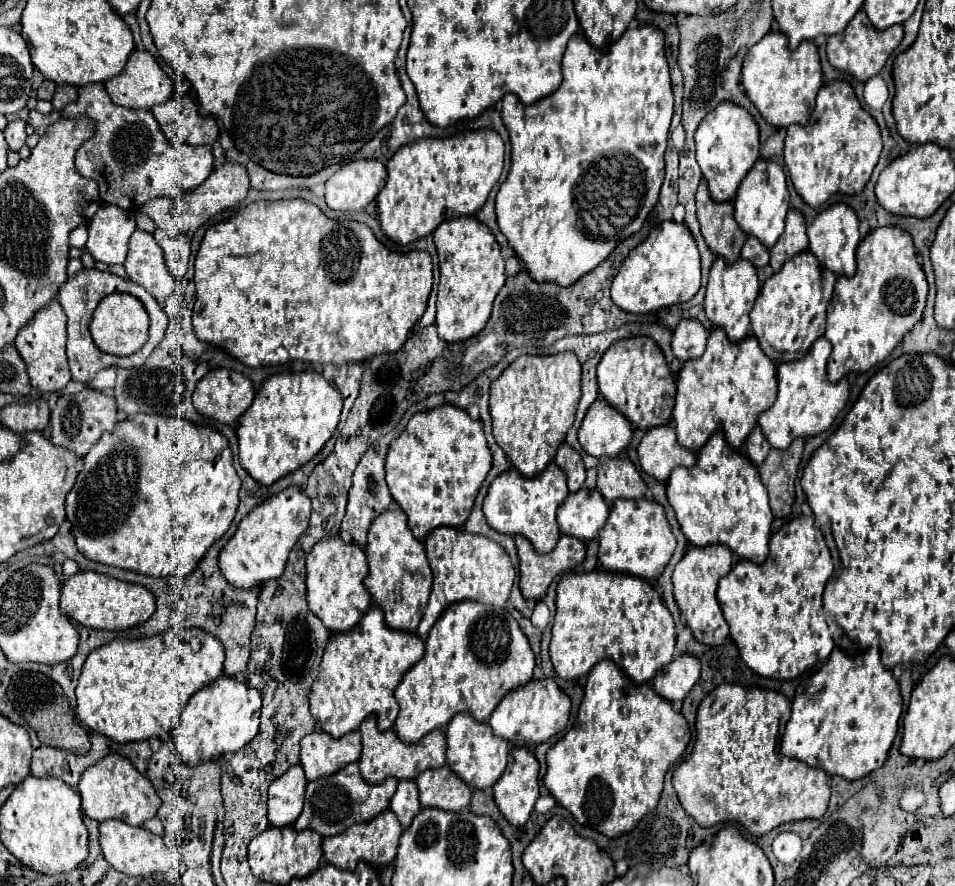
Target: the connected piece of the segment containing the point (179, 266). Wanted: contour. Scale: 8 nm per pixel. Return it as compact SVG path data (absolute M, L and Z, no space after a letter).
M183 235L179 239L165 239L161 243L165 265L175 281L181 281L189 269L189 255L191 255L191 243L189 237Z

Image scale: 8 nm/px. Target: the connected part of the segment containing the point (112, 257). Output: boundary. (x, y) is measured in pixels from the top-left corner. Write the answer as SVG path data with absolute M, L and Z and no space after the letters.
M101 205L95 217L87 223L87 251L95 261L107 265L123 265L127 257L127 243L136 229L136 222L129 211L117 205Z

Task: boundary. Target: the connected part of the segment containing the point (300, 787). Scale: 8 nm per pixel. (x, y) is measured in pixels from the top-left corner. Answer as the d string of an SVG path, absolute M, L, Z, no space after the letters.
M301 765L291 767L269 785L267 819L275 827L287 827L297 821L305 799L305 773Z

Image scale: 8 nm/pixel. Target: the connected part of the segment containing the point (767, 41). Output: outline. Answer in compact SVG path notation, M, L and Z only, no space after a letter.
M779 31L767 33L759 43L755 43L743 61L743 79L741 79L749 101L757 107L763 119L777 127L785 129L791 123L805 125L815 109L817 91L823 85L819 53L813 41L803 41L795 51L787 49L787 39Z

